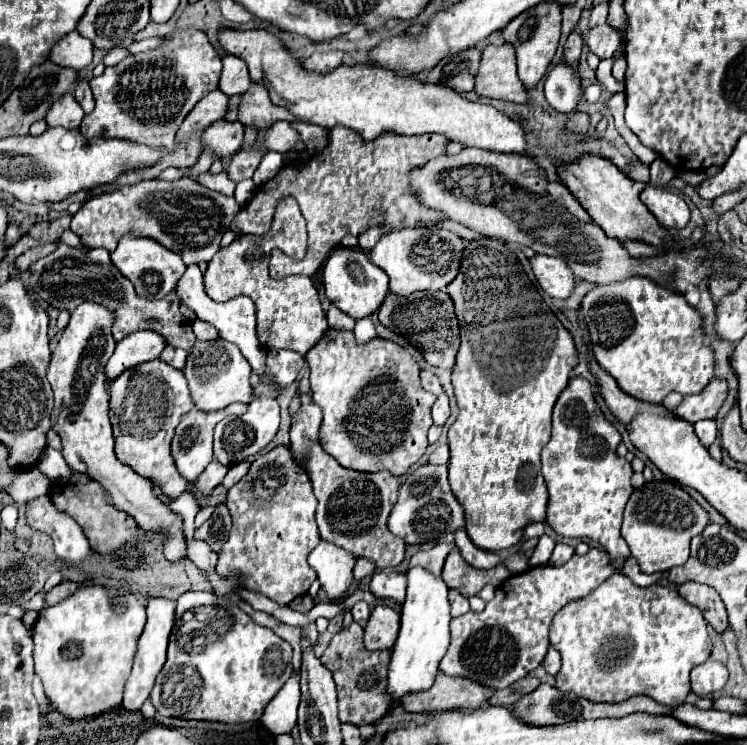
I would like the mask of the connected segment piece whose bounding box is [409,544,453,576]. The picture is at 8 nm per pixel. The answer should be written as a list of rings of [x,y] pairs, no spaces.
[[[437,544],[433,546],[431,550],[423,550],[423,552],[417,552],[411,556],[409,560],[409,566],[421,566],[425,570],[429,570],[433,576],[441,576],[441,570],[443,570],[443,562],[449,554],[449,548],[453,548],[453,544]]]

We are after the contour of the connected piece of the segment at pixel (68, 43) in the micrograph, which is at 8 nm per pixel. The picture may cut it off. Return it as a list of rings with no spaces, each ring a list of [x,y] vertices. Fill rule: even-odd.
[[[69,32],[49,52],[49,60],[53,64],[63,68],[73,68],[73,70],[81,70],[89,66],[91,58],[93,58],[93,42],[89,42],[77,32]]]

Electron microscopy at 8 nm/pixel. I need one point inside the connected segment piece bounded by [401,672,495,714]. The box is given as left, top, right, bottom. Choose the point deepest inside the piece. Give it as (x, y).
(449, 692)

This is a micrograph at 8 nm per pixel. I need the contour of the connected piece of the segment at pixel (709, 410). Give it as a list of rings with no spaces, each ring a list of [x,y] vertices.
[[[715,378],[701,394],[685,396],[683,402],[677,406],[675,414],[691,424],[699,420],[711,420],[717,416],[725,398],[727,398],[727,380]]]

